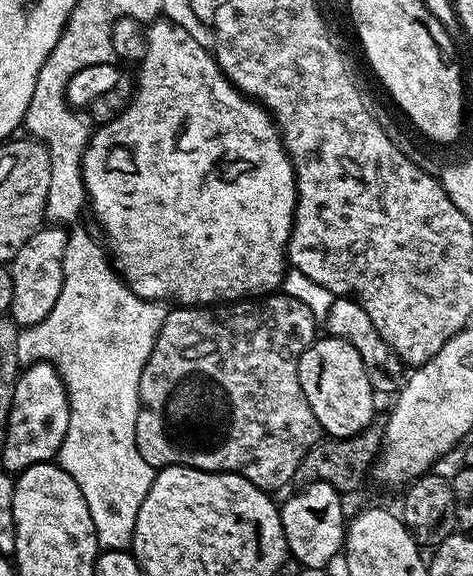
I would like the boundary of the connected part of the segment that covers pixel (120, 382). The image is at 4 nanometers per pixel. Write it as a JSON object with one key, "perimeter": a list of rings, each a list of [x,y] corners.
{"perimeter":[[[84,228],[67,229],[68,241],[64,255],[62,294],[54,302],[54,310],[46,314],[41,324],[27,329],[16,337],[16,363],[52,364],[56,375],[64,381],[68,392],[70,422],[66,426],[66,438],[60,447],[58,463],[78,482],[86,506],[90,506],[90,518],[94,518],[94,530],[105,552],[123,552],[131,549],[134,538],[134,522],[157,469],[142,458],[136,441],[136,423],[140,409],[140,379],[142,370],[154,350],[154,342],[162,330],[162,322],[169,309],[159,300],[144,300],[128,289],[128,283],[116,271],[105,245],[95,240]]]}

